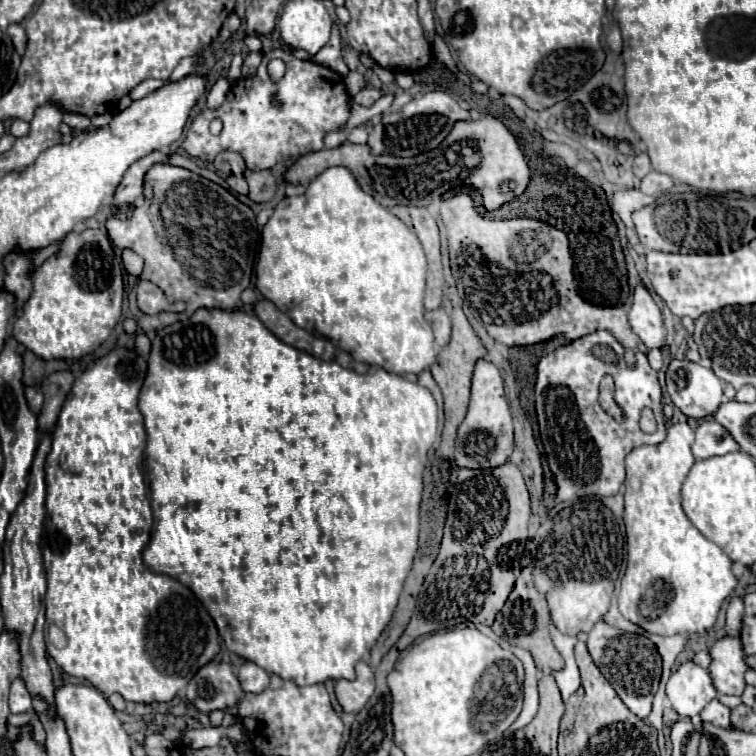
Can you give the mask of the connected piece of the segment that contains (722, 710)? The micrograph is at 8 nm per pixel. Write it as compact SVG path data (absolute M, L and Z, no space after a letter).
M712 700L704 706L704 710L700 712L700 718L704 722L710 722L718 728L730 728L730 708L722 706L718 700Z

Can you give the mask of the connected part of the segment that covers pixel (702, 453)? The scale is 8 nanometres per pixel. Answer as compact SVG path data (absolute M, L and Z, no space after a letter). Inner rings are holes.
M714 418L702 420L702 424L696 428L696 440L692 444L692 454L696 460L724 456L724 454L738 452L738 450L740 450L738 442Z

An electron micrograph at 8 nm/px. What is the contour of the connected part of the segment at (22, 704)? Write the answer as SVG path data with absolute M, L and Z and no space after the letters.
M16 678L10 686L10 706L12 706L12 714L22 714L32 708L32 698L20 678Z

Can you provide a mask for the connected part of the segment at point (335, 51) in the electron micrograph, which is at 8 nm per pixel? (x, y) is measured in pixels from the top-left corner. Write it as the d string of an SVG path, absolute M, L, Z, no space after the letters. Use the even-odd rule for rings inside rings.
M336 26L332 28L332 38L330 38L330 42L328 42L312 60L318 62L318 64L328 66L328 68L332 68L332 70L336 70L336 72L342 74L342 76L348 74L348 66L344 64L342 58L342 41Z

